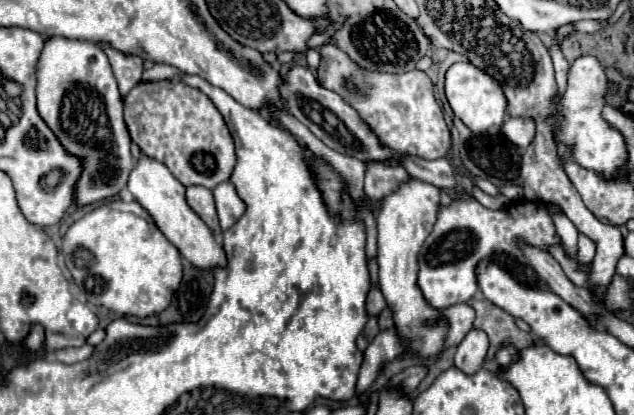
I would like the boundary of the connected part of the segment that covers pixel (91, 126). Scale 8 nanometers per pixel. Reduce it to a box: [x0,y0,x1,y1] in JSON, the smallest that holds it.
[38,37,134,205]

